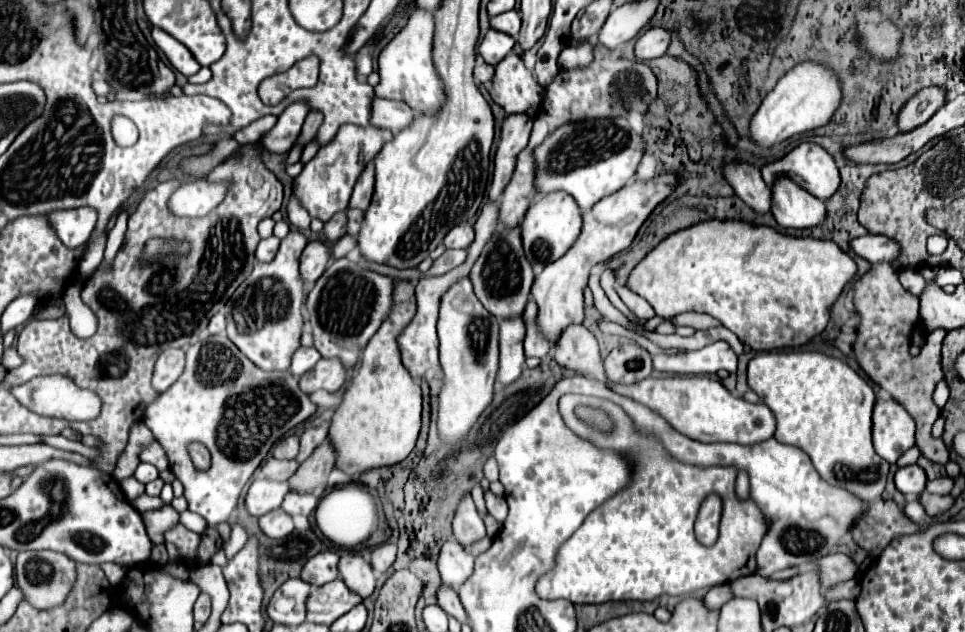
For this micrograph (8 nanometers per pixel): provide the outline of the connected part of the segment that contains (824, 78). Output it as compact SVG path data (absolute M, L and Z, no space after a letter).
M804 62L792 68L784 78L780 78L778 84L762 100L758 112L752 116L748 138L760 148L772 148L788 140L790 136L824 126L832 118L838 104L840 104L840 86L834 74L830 74L830 70L826 70L824 66Z

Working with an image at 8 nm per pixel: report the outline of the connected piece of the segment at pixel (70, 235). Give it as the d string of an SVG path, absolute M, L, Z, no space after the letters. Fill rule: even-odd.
M74 208L74 210L58 210L50 214L50 222L56 228L58 238L64 242L66 248L76 250L84 242L88 242L96 214L90 208Z

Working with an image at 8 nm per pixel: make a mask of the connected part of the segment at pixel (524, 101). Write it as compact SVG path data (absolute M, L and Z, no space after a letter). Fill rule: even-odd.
M510 52L498 66L496 66L496 74L492 78L492 88L490 88L490 96L492 100L502 106L506 110L506 114L526 114L530 108L534 106L540 106L542 102L542 92L544 88L538 86L536 78L534 78L534 72L528 70L524 66L524 60Z

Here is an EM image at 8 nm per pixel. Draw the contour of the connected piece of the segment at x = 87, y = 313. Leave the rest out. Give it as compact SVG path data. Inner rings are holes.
M78 282L70 284L64 292L64 304L66 304L66 314L70 316L72 332L78 338L88 338L96 330L96 318L94 318L92 310L86 304L82 304L80 288L82 288L82 284L78 284Z

